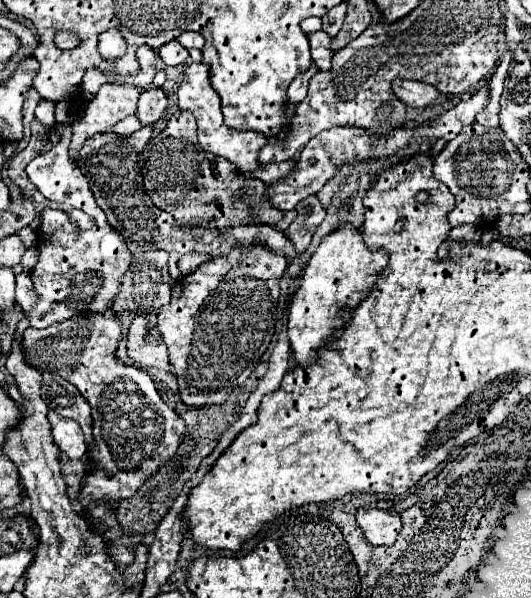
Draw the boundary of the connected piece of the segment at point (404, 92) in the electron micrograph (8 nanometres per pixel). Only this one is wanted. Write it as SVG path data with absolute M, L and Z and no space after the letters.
M397 78L393 82L393 90L399 100L403 100L405 104L409 104L413 108L425 108L431 104L445 104L445 102L453 100L451 94L443 94L427 82L411 82L411 80Z

